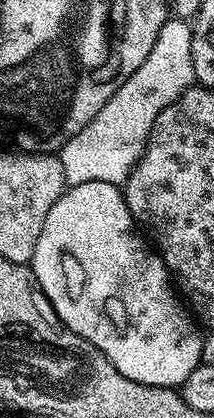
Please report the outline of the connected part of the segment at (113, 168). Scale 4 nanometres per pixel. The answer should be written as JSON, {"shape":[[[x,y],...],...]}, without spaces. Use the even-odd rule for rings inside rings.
{"shape":[[[178,16],[168,17],[161,32],[157,32],[153,50],[145,56],[145,64],[141,64],[141,68],[117,88],[115,95],[103,105],[97,116],[93,116],[89,125],[81,128],[81,132],[74,134],[58,151],[67,186],[108,182],[122,187],[126,182],[143,155],[143,145],[151,135],[157,116],[161,116],[161,112],[165,112],[165,108],[176,102],[195,82],[192,29],[190,21]]]}

